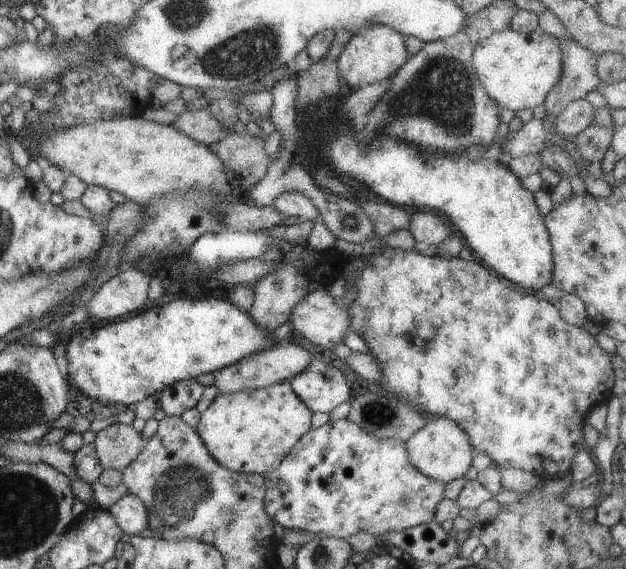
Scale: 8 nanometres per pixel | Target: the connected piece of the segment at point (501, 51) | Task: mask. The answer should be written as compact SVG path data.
M511 28L491 33L475 45L471 53L471 67L479 79L487 97L499 108L517 109L541 105L551 87L561 77L561 47L556 39L540 29L531 33L515 33Z

